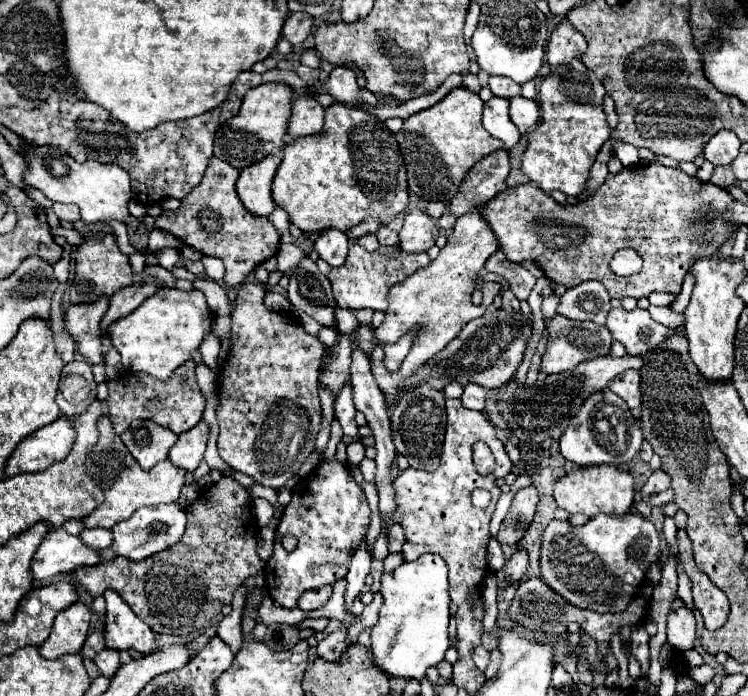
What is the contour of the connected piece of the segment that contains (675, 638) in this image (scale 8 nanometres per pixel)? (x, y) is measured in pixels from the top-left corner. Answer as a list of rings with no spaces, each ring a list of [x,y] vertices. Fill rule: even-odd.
[[[682,606],[670,612],[667,619],[668,644],[680,652],[686,652],[692,648],[694,638],[696,638],[696,620],[692,610]]]

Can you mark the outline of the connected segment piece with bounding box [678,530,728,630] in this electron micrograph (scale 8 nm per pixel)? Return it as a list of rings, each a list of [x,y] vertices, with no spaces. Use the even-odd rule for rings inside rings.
[[[678,530],[678,550],[682,558],[682,566],[686,574],[692,580],[692,596],[694,606],[700,610],[704,624],[708,630],[718,630],[728,616],[728,598],[716,590],[716,586],[696,568],[696,562],[692,560],[692,544],[688,540],[686,530]]]

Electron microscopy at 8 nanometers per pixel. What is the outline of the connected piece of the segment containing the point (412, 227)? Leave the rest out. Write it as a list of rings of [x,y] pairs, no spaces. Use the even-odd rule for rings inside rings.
[[[410,210],[404,216],[400,230],[400,248],[404,252],[426,252],[436,244],[438,224],[432,216],[422,210]]]

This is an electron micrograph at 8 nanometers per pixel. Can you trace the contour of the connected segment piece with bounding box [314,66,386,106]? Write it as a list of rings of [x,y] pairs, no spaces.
[[[336,66],[330,74],[330,78],[326,82],[316,82],[314,90],[320,90],[320,92],[328,92],[332,94],[338,102],[346,102],[346,104],[356,104],[358,98],[362,98],[364,102],[368,102],[370,106],[376,106],[376,104],[386,104],[384,100],[376,100],[376,96],[372,96],[366,88],[360,88],[356,84],[356,76],[354,76],[354,70],[350,68],[344,68],[344,66]]]

